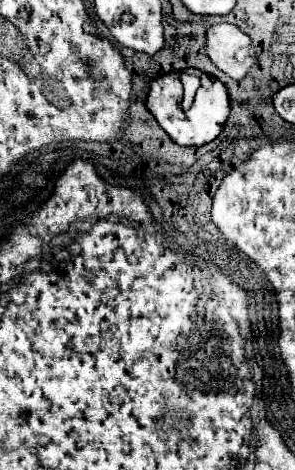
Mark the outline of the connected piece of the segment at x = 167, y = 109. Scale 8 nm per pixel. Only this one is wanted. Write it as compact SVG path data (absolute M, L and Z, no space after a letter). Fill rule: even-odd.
M187 69L187 73L199 77L199 81L201 81L201 87L195 93L193 105L187 111L181 107L183 83L179 81L179 73L165 73L157 79L151 79L145 105L153 113L155 121L161 125L161 129L165 129L165 133L177 145L181 145L181 147L199 147L199 145L205 145L205 143L213 141L223 131L223 125L225 125L225 119L231 111L231 105L229 105L229 99L227 99L227 89L221 81L211 79L211 75L207 75L199 69Z

